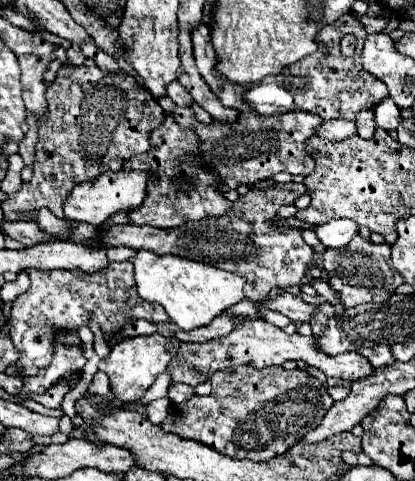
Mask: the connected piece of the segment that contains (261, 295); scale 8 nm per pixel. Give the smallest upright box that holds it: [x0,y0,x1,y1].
[106,183,314,301]

